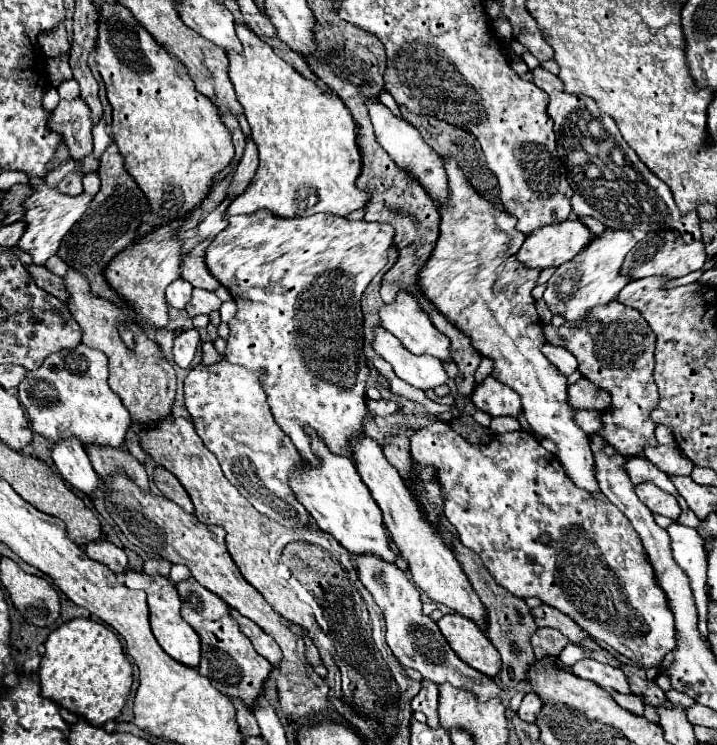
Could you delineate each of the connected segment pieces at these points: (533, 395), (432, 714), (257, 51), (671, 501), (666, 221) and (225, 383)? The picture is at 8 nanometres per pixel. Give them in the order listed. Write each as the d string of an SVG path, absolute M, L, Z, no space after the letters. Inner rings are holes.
M445 161L445 169L451 197L447 205L439 207L441 235L429 263L419 273L419 287L453 325L461 327L461 331L471 337L473 347L483 357L495 361L491 375L521 395L531 431L557 445L555 455L569 479L591 495L599 495L601 489L595 479L589 435L581 431L573 419L575 411L569 407L567 377L541 353L547 339L531 295L539 271L525 269L511 257L521 249L525 235L515 229L517 219L505 211L493 209L493 205L467 183L455 161ZM517 281L523 281L523 285L515 287Z
M423 681L421 691L413 697L413 709L419 709L427 715L427 725L431 729L439 729L439 715L437 715L437 699L439 699L439 687L433 687L431 681Z
M237 23L237 35L243 43L243 53L227 53L229 79L251 125L251 135L259 147L259 167L247 189L227 207L227 217L255 213L259 209L267 209L283 219L307 217L321 211L345 217L357 209L365 209L371 199L371 191L363 191L357 187L357 177L363 169L363 155L357 145L355 121L345 103L339 97L323 93L313 81L301 77L289 63L277 57L273 49L263 43L247 25Z
M645 481L645 483L639 483L635 487L635 493L637 497L653 511L653 513L659 513L659 515L665 515L665 517L671 517L677 521L677 517L681 515L681 507L677 503L677 499L669 493L665 493L663 489L659 489L655 483L651 481Z
M533 69L533 73L535 85L549 93L549 115L555 123L557 153L565 161L569 185L573 189L571 207L577 217L593 217L609 229L623 231L639 229L647 233L657 229L675 229L683 235L685 243L701 239L697 213L693 211L687 217L679 213L669 187L639 161L637 153L621 137L615 121L603 113L593 99L565 93L561 79L545 69ZM589 143L599 143L597 155L589 155ZM589 165L597 167L597 179L589 179Z
M217 337L213 345L221 351L221 363L215 363L213 367L197 365L185 379L185 405L197 435L217 457L225 477L259 513L287 529L311 525L309 511L297 501L289 487L293 471L301 465L301 455L281 427L277 427L257 375L245 367L231 365L225 359L225 339Z

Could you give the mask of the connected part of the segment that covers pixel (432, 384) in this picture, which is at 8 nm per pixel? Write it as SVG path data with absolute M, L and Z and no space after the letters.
M381 327L375 331L373 347L387 363L391 363L399 379L421 391L441 387L449 379L443 363L437 357L413 355L411 351L405 351L405 347L397 343L397 337L389 335L389 331Z

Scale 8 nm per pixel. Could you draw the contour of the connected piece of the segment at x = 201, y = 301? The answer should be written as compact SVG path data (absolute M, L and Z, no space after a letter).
M193 289L193 297L187 303L185 311L189 313L189 317L201 315L201 313L211 313L211 311L219 311L221 307L221 299L213 293L213 291L205 291L205 289Z

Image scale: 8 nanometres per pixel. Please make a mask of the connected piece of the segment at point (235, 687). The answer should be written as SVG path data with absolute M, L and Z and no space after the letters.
M193 577L179 581L177 591L181 595L181 617L197 631L201 637L201 663L199 673L209 677L215 689L229 695L231 699L243 699L249 707L253 701L263 693L261 685L267 679L271 665L253 651L253 645L245 635L241 635L237 621L229 617L231 607L211 593L209 589L201 587Z

